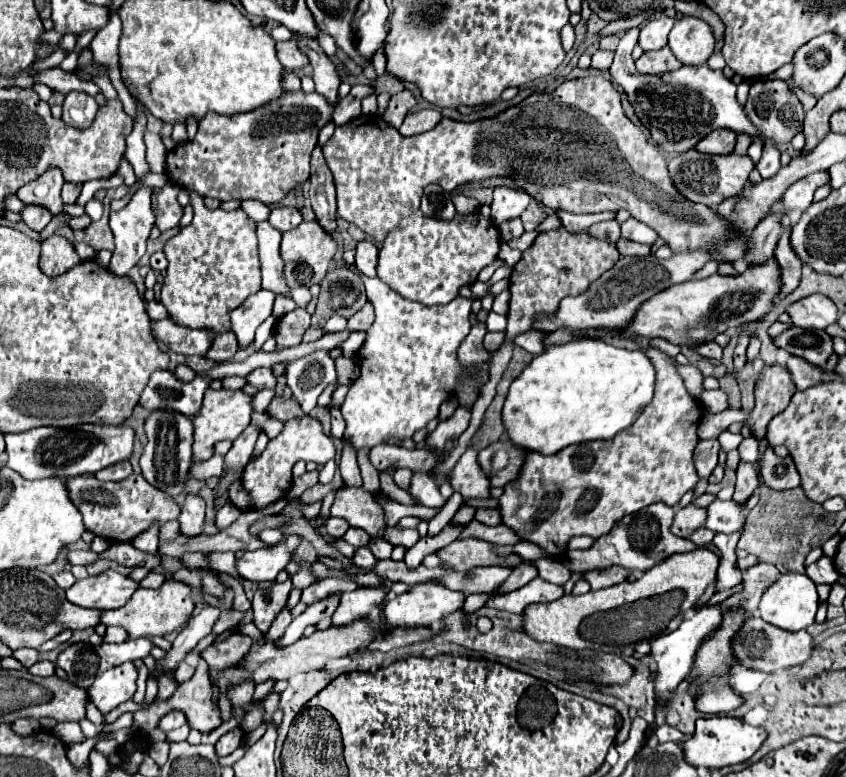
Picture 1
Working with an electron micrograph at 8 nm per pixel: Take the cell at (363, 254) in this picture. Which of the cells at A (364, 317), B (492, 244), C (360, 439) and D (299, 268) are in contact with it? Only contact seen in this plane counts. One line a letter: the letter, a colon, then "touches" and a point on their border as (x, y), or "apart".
A: apart
B: touches (377, 263)
C: touches (363, 273)
D: apart

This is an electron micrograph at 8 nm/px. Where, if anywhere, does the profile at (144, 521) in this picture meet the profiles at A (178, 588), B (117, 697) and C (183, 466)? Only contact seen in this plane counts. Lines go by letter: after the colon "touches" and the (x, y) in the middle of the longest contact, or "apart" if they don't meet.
A: apart
B: apart
C: touches (155, 486)

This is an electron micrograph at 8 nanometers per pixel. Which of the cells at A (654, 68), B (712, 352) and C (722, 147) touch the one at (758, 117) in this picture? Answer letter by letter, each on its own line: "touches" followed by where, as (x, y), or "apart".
A: apart
B: apart
C: apart

